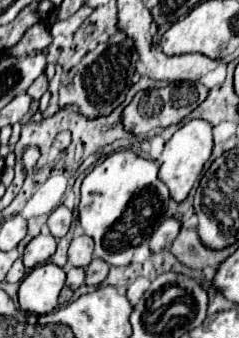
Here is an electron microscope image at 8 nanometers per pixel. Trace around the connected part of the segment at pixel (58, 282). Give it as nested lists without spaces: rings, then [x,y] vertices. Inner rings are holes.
[[[55,263],[35,267],[19,285],[19,305],[29,313],[51,313],[57,307],[59,291],[65,285],[65,271]]]

